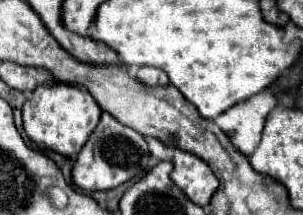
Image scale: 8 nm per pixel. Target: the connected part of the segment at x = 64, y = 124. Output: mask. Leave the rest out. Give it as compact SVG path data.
M51 82L37 86L37 90L31 92L27 96L27 102L23 104L23 128L29 140L39 148L59 152L67 158L75 158L79 154L81 146L99 124L99 116L101 108L95 98L77 84Z

